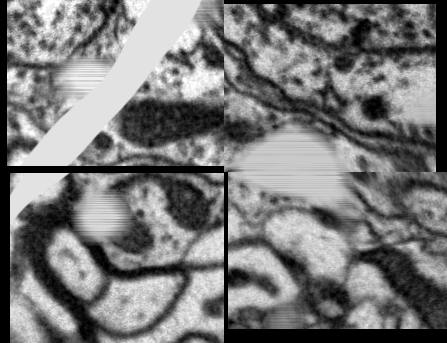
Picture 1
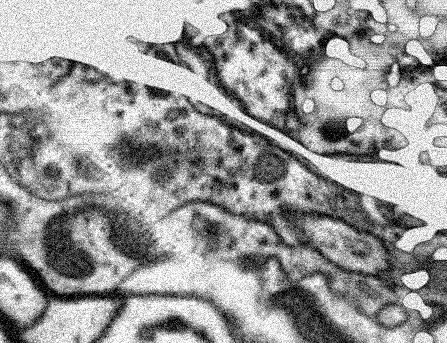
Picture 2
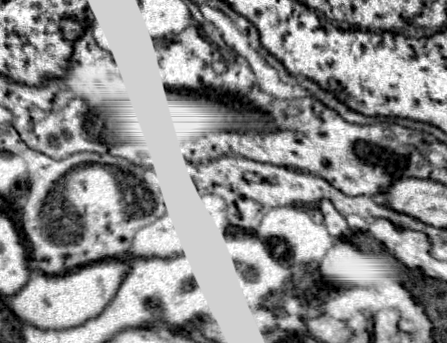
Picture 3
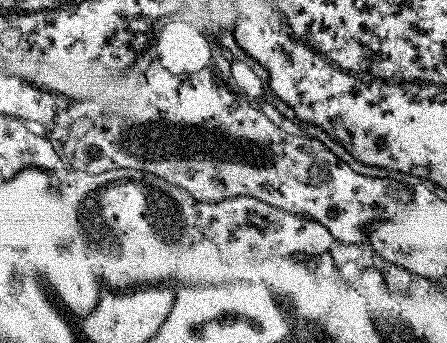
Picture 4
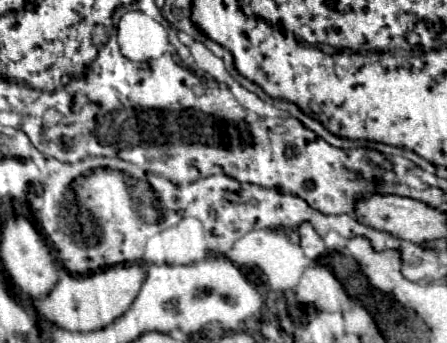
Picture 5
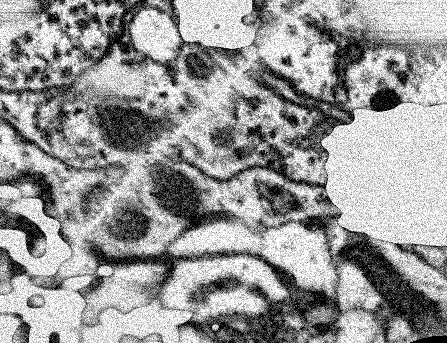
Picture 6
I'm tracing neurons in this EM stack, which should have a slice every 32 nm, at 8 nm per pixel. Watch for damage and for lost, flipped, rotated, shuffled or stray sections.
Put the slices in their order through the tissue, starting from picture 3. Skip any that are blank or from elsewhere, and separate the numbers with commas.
3, 5, 4, 1, 2, 6

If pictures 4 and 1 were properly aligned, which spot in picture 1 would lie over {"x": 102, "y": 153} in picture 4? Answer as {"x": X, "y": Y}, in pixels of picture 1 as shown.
{"x": 111, "y": 142}

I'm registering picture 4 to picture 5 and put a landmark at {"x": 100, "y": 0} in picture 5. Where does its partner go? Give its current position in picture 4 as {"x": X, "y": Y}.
{"x": 144, "y": 8}

